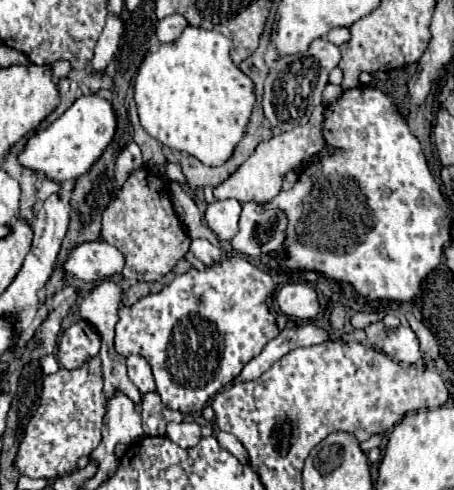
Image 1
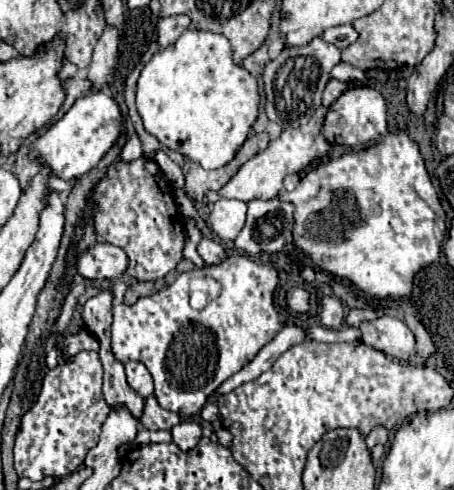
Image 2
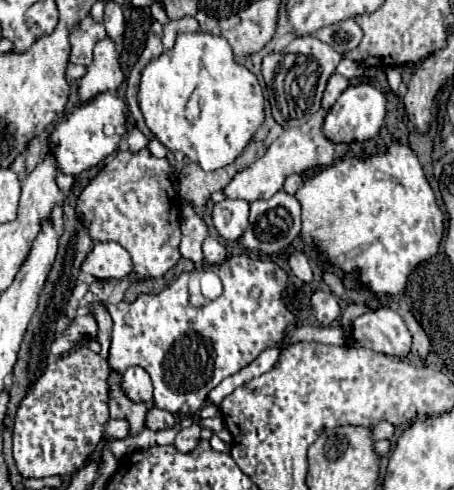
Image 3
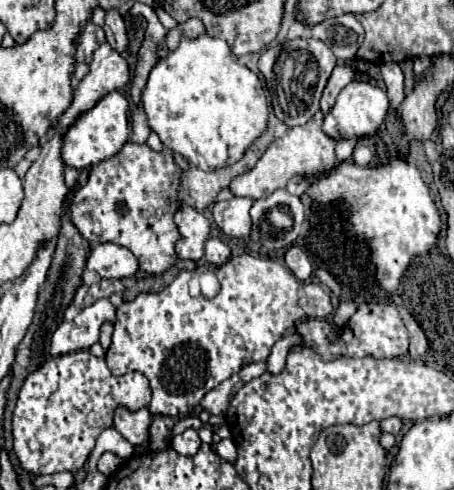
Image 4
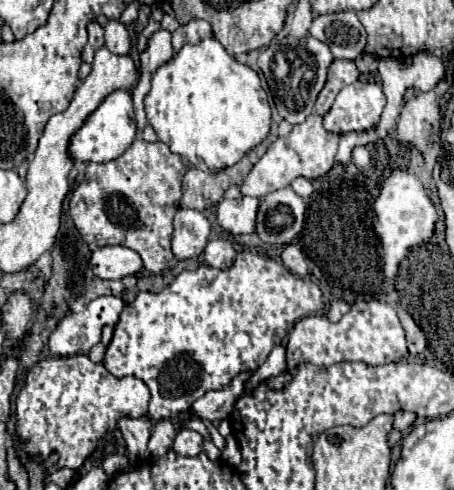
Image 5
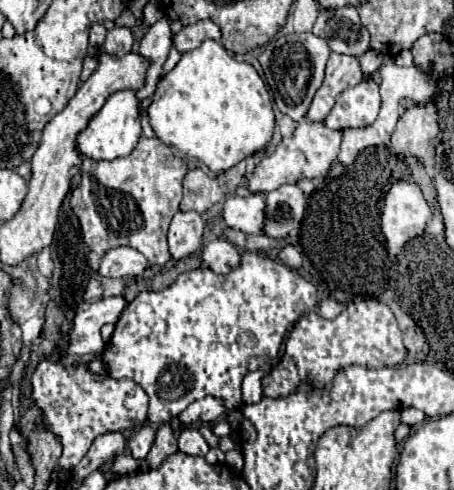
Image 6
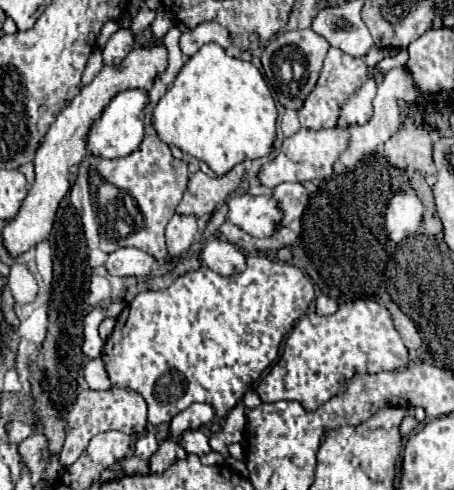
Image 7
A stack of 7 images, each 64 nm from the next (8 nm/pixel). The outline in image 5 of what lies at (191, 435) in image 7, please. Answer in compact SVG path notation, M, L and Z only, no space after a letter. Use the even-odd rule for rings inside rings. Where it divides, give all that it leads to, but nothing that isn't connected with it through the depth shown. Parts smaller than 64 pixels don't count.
M184 428L184 430L180 430L176 434L172 450L178 452L178 454L182 454L182 456L196 456L196 454L200 454L204 450L202 442L204 442L204 438L198 432Z

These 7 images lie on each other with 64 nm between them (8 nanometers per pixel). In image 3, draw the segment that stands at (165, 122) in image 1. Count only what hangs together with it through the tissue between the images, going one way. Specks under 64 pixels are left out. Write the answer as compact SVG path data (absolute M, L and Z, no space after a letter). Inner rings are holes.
M206 32L180 34L174 48L162 52L142 70L138 104L152 134L170 152L182 152L205 171L232 164L264 122L264 96L258 78L234 62L228 40Z

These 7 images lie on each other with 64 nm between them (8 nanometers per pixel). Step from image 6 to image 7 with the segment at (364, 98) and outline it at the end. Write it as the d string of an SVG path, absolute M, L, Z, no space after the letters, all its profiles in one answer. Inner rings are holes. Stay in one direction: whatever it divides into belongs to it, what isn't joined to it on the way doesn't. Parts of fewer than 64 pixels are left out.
M370 78L360 90L356 90L340 108L338 124L348 128L352 124L366 124L372 118L372 100L376 96L376 82Z

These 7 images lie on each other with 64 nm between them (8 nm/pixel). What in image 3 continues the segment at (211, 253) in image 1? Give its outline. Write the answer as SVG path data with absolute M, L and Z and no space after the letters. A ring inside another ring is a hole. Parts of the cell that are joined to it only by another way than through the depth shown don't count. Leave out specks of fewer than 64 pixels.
M206 238L204 240L202 252L204 252L206 264L222 264L226 260L226 248L214 238Z

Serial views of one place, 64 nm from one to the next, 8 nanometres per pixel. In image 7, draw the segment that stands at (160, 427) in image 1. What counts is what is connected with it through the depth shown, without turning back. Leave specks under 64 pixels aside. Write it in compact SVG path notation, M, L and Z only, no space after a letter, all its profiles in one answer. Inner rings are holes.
M162 438L158 452L150 458L150 472L152 474L162 474L176 458L184 458L186 452L184 448L178 446L176 440L172 438Z

